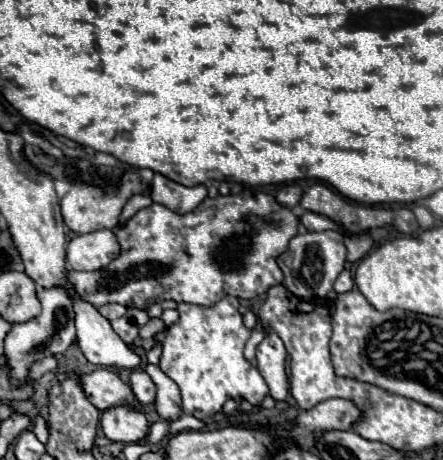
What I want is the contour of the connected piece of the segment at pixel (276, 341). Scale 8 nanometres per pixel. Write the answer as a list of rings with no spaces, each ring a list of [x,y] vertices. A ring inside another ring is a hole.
[[[270,332],[256,350],[256,360],[266,384],[270,388],[270,396],[276,402],[284,402],[288,398],[288,378],[286,378],[286,348],[276,332]]]

